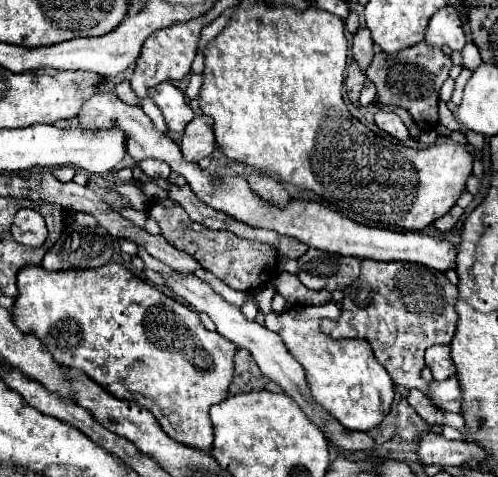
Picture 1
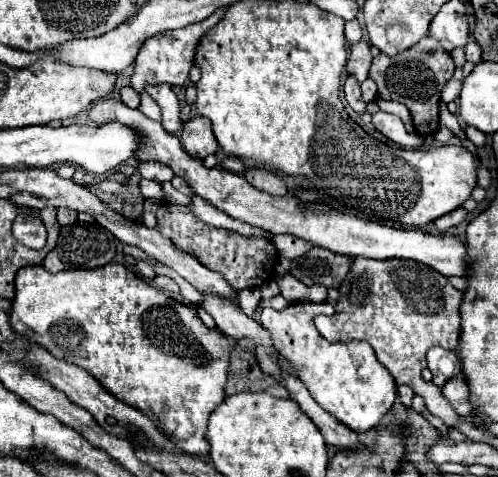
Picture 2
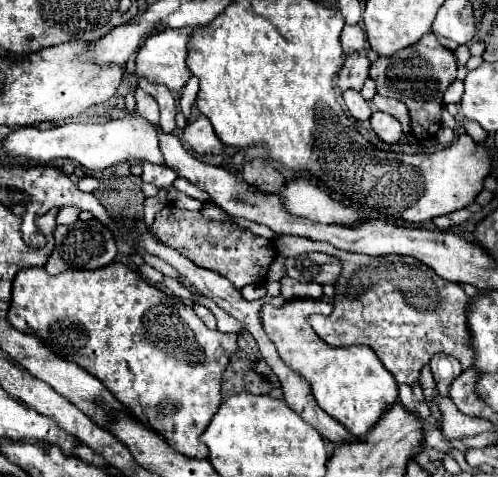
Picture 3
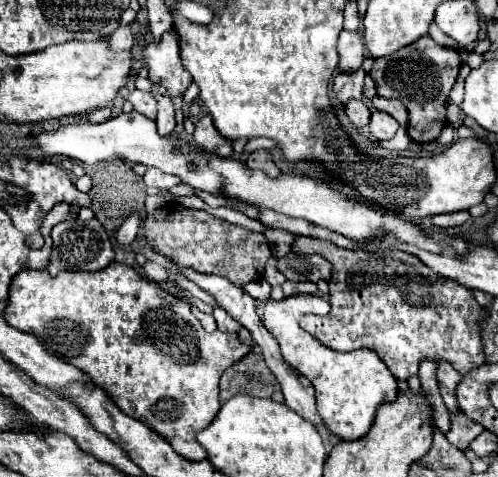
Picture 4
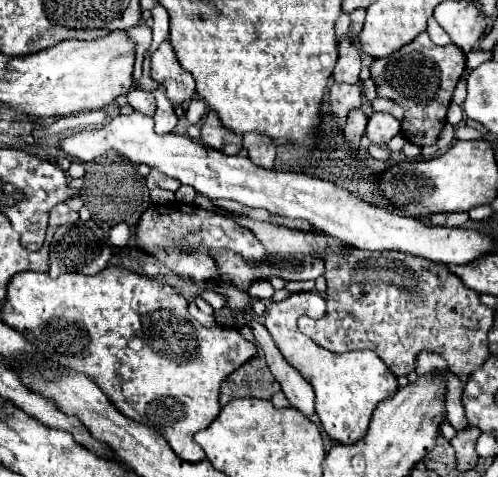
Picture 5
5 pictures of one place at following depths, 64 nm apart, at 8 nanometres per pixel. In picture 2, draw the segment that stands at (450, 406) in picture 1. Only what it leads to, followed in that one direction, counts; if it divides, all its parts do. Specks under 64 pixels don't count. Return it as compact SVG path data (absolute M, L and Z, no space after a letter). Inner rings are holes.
M458 374L456 378L448 380L446 386L442 388L442 394L448 398L448 402L456 408L460 416L472 416L472 402L470 402L470 390L466 384L466 376Z

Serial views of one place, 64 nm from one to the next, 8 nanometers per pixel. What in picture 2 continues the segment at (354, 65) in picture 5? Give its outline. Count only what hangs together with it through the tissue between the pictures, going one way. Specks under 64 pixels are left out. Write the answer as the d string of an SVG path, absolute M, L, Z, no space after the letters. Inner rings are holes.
M358 20L346 22L346 32L344 32L344 38L346 38L348 46L358 44L358 42L364 38L364 30L362 30L362 26L360 26L360 22L358 22Z

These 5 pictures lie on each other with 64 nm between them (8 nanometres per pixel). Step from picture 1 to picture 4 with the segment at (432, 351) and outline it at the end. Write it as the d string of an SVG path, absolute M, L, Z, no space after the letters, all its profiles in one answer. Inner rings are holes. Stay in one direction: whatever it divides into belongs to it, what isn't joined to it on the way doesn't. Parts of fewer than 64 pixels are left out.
M440 360L438 366L438 386L440 386L440 394L444 398L444 404L448 408L448 412L460 412L458 410L458 400L456 400L456 386L460 384L460 374L452 368L452 364Z

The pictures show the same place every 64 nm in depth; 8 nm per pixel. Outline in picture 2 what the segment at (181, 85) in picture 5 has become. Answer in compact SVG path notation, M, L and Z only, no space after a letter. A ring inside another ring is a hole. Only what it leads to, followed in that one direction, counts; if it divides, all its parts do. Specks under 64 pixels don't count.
M226 8L216 10L216 14L212 14L208 20L204 22L196 22L192 26L186 26L182 30L172 30L168 32L166 38L150 38L144 42L144 46L140 48L136 60L134 60L134 74L132 74L132 88L136 92L142 92L146 84L170 84L170 86L180 86L186 82L188 72L194 64L194 48L198 44L198 40L202 38L202 34L206 30L210 30L212 26L218 24L218 20L224 16Z

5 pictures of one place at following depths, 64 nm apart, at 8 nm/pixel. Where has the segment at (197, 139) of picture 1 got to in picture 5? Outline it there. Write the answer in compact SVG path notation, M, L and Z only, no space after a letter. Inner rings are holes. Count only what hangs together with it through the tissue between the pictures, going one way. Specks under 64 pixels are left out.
M210 110L204 116L200 132L202 132L202 136L200 136L202 142L210 148L216 148L224 154L240 154L240 150L242 150L242 136L224 128L214 110Z

